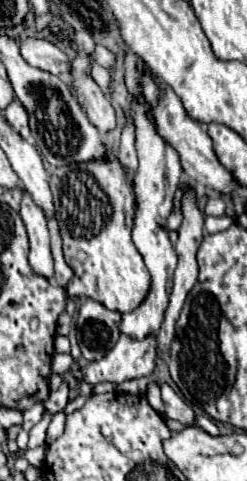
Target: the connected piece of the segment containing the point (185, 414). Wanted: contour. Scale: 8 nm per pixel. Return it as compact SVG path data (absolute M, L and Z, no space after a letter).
M161 383L161 399L163 399L163 405L165 405L165 413L175 419L175 421L181 421L183 425L195 425L193 419L195 419L195 413L189 405L185 405L185 401L167 385L167 383Z

